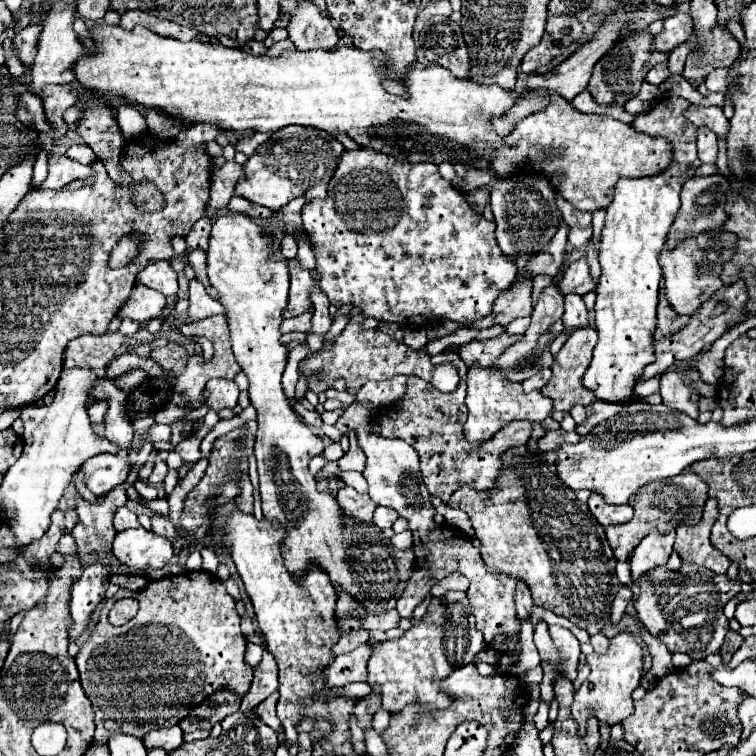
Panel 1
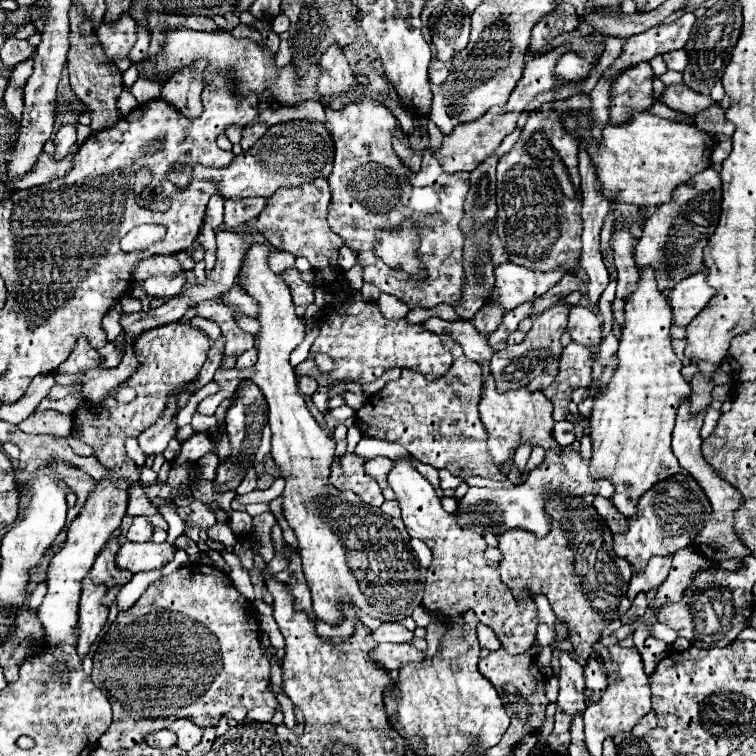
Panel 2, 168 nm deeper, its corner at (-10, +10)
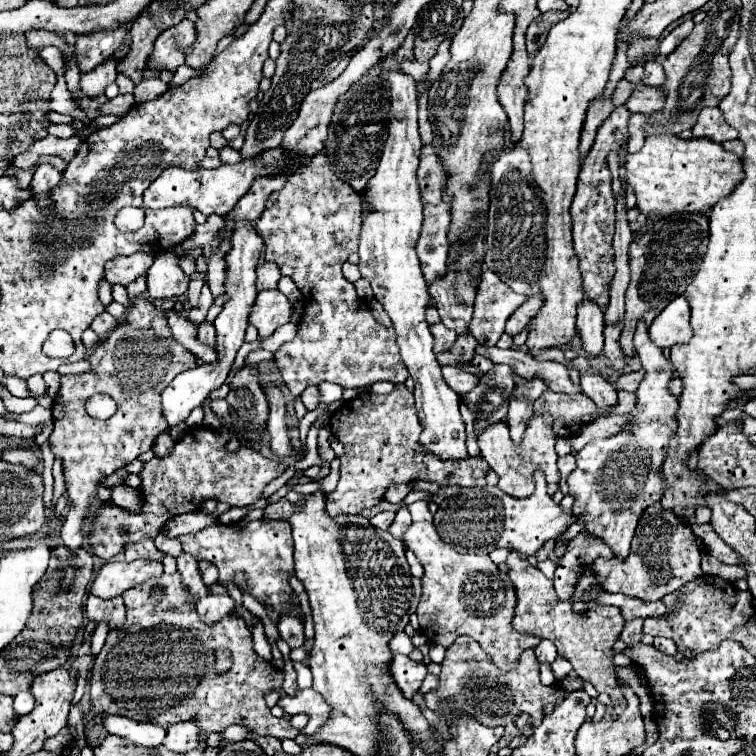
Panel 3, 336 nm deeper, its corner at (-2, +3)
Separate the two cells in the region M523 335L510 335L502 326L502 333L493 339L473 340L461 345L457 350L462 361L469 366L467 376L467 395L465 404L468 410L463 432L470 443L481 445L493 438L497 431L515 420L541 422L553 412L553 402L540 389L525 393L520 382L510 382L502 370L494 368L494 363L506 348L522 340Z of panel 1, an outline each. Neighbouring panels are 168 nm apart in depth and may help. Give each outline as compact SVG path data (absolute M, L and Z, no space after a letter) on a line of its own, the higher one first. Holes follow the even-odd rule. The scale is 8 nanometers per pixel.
M502 326L502 333L498 337L486 339L486 341L470 341L458 348L457 355L460 355L462 361L468 366L473 366L473 362L479 363L479 366L482 367L494 366L506 348L519 342L522 338L523 335L510 335L505 326Z
M473 362L467 372L467 395L465 404L468 410L463 432L470 443L481 445L493 438L497 431L515 420L541 422L553 412L553 402L540 389L525 393L520 382L510 382L502 370L493 366L482 367Z

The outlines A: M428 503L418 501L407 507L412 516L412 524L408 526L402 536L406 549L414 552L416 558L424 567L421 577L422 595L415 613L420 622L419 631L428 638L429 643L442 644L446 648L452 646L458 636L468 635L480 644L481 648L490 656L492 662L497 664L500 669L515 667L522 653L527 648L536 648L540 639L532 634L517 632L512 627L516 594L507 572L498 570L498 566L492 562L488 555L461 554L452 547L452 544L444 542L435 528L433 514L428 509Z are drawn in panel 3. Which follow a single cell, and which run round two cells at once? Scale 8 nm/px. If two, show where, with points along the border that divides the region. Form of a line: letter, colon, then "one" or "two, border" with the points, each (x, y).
A: one

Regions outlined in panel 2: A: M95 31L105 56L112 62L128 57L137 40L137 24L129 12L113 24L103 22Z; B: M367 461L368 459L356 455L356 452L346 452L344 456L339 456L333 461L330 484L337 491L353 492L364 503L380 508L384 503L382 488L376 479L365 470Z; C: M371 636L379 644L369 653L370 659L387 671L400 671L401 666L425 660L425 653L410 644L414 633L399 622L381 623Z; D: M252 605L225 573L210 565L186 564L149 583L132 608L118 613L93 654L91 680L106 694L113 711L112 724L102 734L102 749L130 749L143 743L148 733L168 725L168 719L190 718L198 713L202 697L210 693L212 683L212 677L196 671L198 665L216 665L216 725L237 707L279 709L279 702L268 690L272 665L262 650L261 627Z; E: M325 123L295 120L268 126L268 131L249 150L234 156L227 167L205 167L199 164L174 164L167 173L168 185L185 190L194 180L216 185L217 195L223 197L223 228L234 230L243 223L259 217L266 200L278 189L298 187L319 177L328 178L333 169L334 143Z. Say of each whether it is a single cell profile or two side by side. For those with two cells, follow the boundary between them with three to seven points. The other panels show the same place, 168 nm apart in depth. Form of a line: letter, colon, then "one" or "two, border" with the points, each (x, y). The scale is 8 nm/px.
A: one
B: one
C: two, border (379, 643), (382, 641), (409, 643)
D: one
E: two, border (267, 199), (262, 196), (251, 196), (236, 200), (229, 198), (225, 200)

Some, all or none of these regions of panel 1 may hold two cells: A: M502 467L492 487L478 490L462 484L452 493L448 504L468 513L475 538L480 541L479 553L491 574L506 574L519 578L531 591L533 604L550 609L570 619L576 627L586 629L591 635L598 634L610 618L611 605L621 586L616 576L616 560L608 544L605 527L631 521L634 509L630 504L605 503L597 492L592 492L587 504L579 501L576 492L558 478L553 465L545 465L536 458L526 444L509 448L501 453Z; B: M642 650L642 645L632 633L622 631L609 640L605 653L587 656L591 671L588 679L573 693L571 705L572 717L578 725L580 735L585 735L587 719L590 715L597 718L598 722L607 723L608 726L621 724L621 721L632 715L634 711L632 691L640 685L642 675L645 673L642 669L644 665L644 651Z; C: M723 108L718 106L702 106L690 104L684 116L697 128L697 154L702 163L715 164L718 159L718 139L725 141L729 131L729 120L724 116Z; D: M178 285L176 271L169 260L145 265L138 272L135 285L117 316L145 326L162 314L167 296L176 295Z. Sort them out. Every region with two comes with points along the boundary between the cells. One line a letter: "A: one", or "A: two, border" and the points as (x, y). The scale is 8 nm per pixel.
A: two, border (587, 504), (589, 512), (604, 527)
B: one
C: two, border (697, 128), (707, 127), (718, 138)
D: two, border (136, 282), (159, 290), (166, 296)

